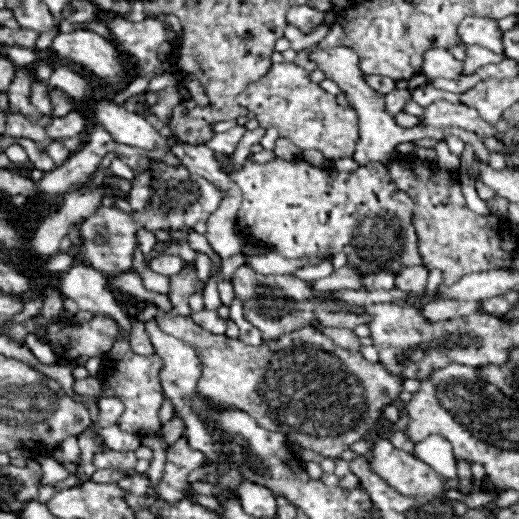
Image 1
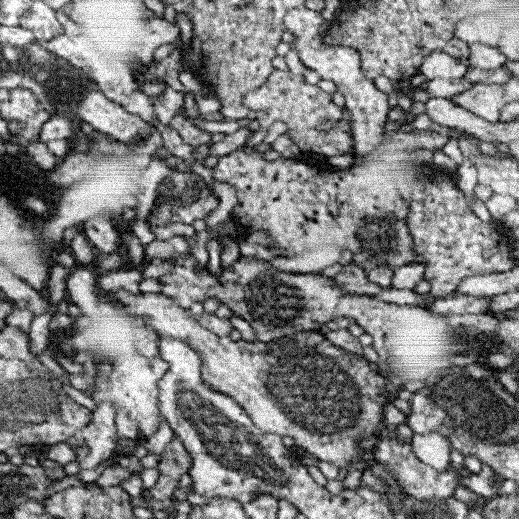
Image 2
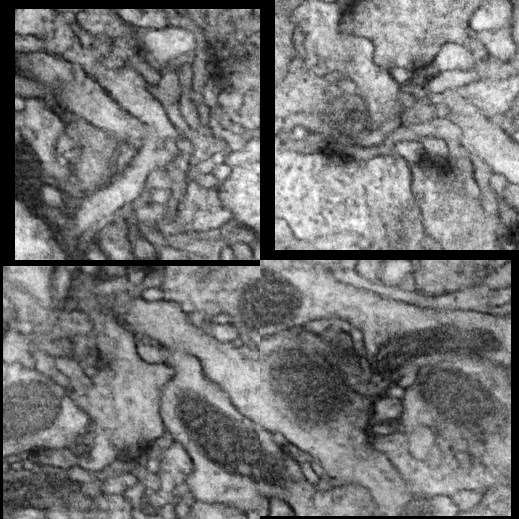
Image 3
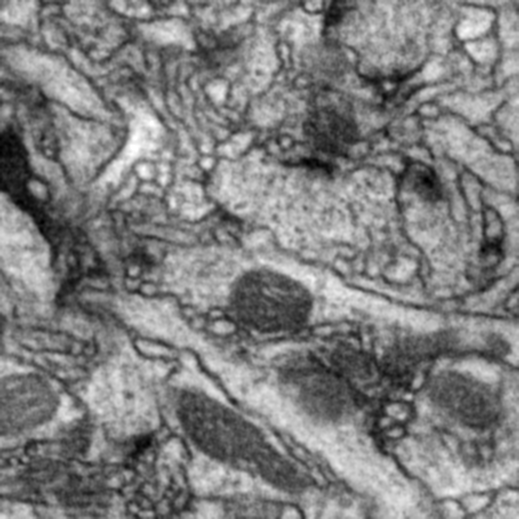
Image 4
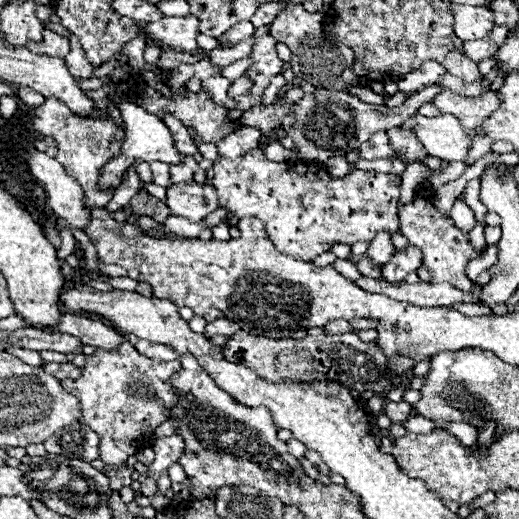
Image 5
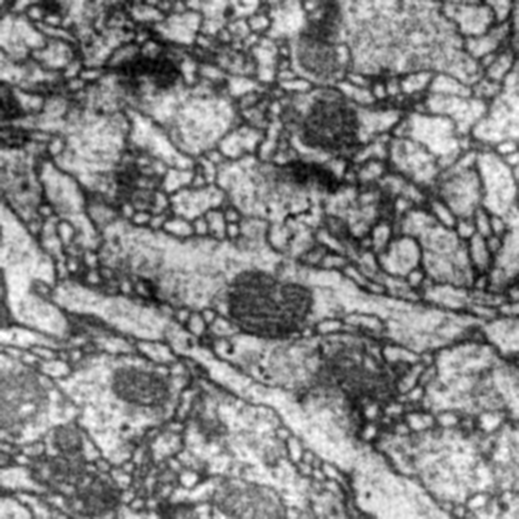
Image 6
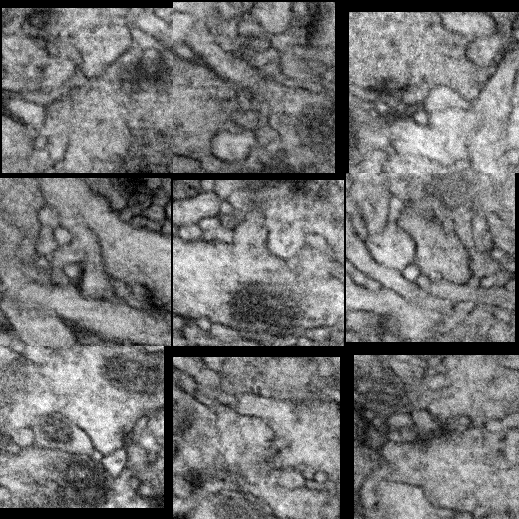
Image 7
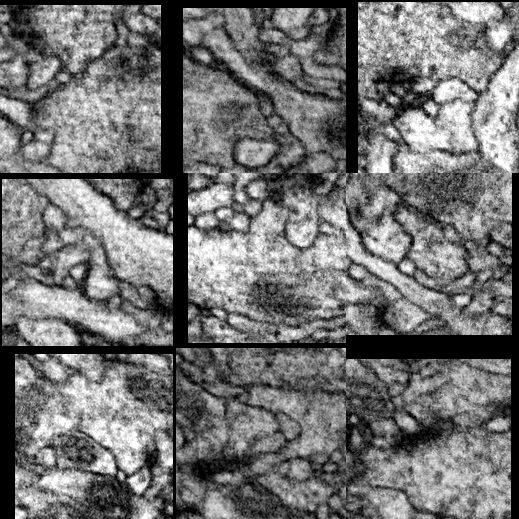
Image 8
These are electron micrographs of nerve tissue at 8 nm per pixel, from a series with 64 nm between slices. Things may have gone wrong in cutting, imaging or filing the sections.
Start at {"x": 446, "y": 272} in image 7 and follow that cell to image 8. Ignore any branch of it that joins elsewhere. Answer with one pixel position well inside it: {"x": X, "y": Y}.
{"x": 434, "y": 257}

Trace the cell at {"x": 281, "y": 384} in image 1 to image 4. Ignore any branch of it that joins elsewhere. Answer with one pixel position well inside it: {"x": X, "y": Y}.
{"x": 320, "y": 411}

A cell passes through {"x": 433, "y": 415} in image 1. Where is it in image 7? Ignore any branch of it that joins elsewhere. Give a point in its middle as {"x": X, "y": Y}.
{"x": 481, "y": 388}

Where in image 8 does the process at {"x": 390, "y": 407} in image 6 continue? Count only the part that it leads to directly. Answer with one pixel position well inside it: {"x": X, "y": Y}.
{"x": 388, "y": 428}

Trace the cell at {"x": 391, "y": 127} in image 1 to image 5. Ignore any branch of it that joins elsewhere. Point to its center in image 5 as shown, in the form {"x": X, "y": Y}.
{"x": 324, "y": 67}

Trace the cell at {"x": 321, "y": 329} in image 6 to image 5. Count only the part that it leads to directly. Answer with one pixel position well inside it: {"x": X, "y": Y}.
{"x": 336, "y": 327}

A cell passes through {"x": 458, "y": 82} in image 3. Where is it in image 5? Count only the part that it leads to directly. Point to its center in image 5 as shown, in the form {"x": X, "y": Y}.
{"x": 328, "y": 124}

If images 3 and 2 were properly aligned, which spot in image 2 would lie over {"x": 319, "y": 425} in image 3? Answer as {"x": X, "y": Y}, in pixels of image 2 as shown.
{"x": 328, "y": 429}

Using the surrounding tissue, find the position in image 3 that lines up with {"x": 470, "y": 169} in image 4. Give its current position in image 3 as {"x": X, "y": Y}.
{"x": 485, "y": 159}

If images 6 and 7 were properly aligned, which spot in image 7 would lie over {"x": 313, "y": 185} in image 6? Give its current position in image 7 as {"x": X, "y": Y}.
{"x": 311, "y": 192}

